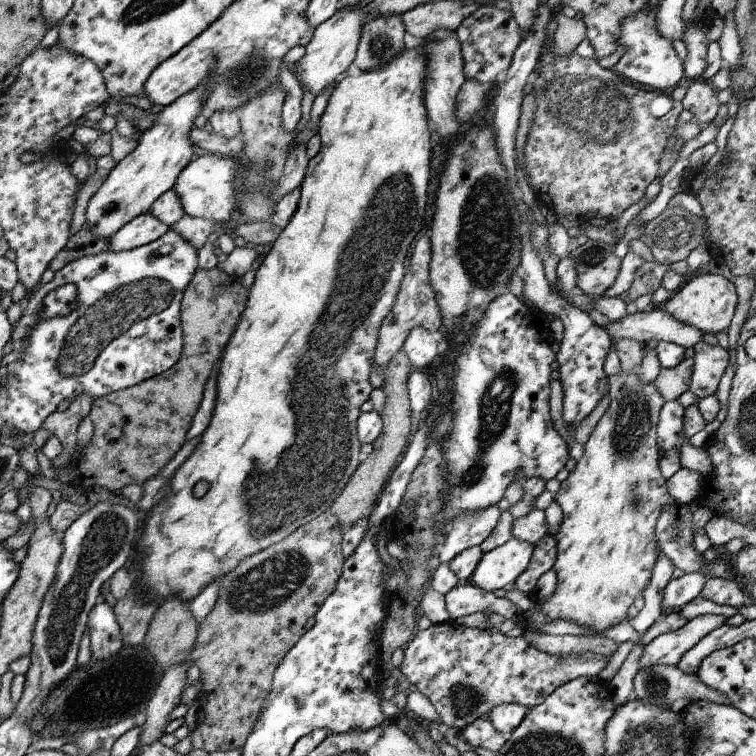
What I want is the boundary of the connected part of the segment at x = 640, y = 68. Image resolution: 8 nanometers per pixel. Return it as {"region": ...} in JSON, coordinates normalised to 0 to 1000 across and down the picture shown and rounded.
{"region":[[[873,3],[860,16],[841,16],[839,21],[828,21],[820,26],[820,58],[828,62],[825,74],[812,89],[812,93],[831,108],[864,120],[885,123],[901,107],[906,106],[903,81],[894,66],[889,63],[889,53],[870,44],[868,19]]]}

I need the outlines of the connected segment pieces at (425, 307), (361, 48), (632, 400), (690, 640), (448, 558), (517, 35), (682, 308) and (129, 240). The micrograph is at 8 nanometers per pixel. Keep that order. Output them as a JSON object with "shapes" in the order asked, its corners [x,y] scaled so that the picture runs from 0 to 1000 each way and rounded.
{"shapes":[[[[561,312],[550,323],[542,353],[536,360],[534,369],[528,380],[524,398],[513,417],[508,421],[500,439],[500,448],[496,462],[493,480],[501,485],[499,492],[492,495],[488,505],[492,505],[495,515],[504,515],[508,509],[509,487],[513,479],[528,464],[533,462],[536,448],[540,446],[542,437],[550,431],[561,431],[566,438],[581,440],[583,435],[583,419],[581,418],[581,406],[573,389],[571,378],[567,376],[567,345],[570,344],[570,324],[567,317]]],[[[529,19],[492,21],[492,26],[479,34],[468,87],[479,95],[497,93],[505,85],[511,87],[524,71],[534,66],[536,44]]],[[[820,492],[804,499],[804,524],[810,532],[780,574],[778,585],[771,589],[772,602],[765,608],[762,619],[743,638],[733,656],[745,676],[745,690],[735,706],[737,738],[731,750],[738,770],[733,786],[720,796],[712,795],[704,784],[709,802],[687,811],[687,817],[693,820],[687,828],[693,835],[709,836],[701,832],[697,824],[700,817],[706,827],[728,825],[743,819],[775,828],[783,837],[791,839],[786,841],[796,841],[800,833],[828,824],[831,806],[860,770],[873,733],[866,700],[877,673],[892,668],[893,663],[872,619],[877,599],[869,587],[869,560],[880,530],[864,507],[852,509],[843,495],[825,496]]],[[[944,810],[913,819],[910,824],[894,836],[876,839],[865,844],[851,857],[847,868],[847,884],[865,878],[897,880],[899,870],[917,857],[931,841],[959,825],[960,816]]],[[[657,668],[648,669],[632,676],[612,676],[602,684],[595,693],[593,705],[590,706],[590,717],[582,722],[582,745],[595,745],[608,730],[615,726],[634,722],[648,706],[655,701],[663,685],[663,677]]],[[[636,7],[606,34],[602,44],[610,62],[616,104],[652,112],[660,108],[675,90],[690,45],[675,13],[663,13],[659,8],[651,7]]],[[[931,360],[917,369],[909,369],[903,378],[881,398],[881,414],[907,430],[923,434],[931,442],[947,443],[951,438],[962,438],[975,405],[972,377],[947,362]]],[[[198,280],[175,291],[144,317],[142,332],[156,335],[188,327],[213,315],[225,302]]]]}

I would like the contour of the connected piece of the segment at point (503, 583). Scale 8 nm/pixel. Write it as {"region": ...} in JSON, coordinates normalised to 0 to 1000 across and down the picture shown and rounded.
{"region":[[[675,712],[660,725],[640,733],[622,771],[651,784],[668,779],[696,755],[706,725],[701,717]]]}

